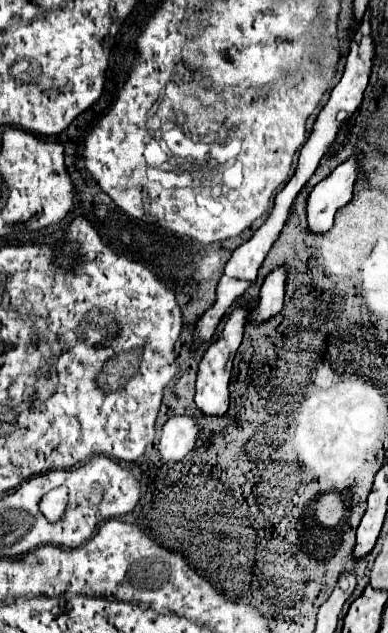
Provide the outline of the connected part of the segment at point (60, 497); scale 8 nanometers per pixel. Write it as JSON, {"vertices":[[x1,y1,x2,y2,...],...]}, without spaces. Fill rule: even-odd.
{"vertices":[[57,487,57,489,49,491,41,499,41,513,49,521,57,521,57,519,61,519,63,511,65,511,65,503,67,503,67,489,65,487]]}

